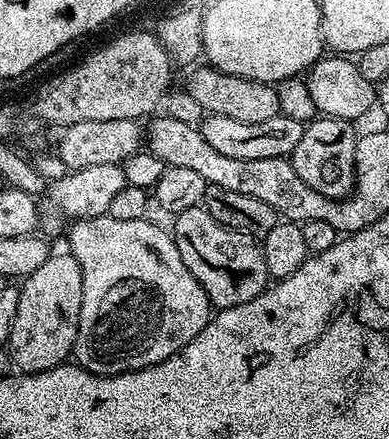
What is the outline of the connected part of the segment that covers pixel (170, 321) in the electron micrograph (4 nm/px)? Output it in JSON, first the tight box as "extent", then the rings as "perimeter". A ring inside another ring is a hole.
{"extent":[68,213,211,375],"perimeter":[[[106,213],[94,219],[76,220],[68,228],[68,231],[70,230],[68,250],[75,257],[75,261],[79,261],[79,269],[83,273],[83,305],[79,313],[77,343],[73,346],[72,358],[77,366],[87,369],[96,375],[118,375],[119,373],[138,371],[144,367],[161,363],[167,357],[174,355],[179,349],[183,349],[183,345],[190,343],[208,325],[211,318],[209,297],[199,281],[191,275],[190,269],[187,269],[187,266],[183,263],[183,259],[179,255],[179,249],[176,248],[176,241],[173,235],[166,228],[164,231],[163,228],[156,227],[155,224],[149,222],[148,218],[135,221],[119,221]]]}

